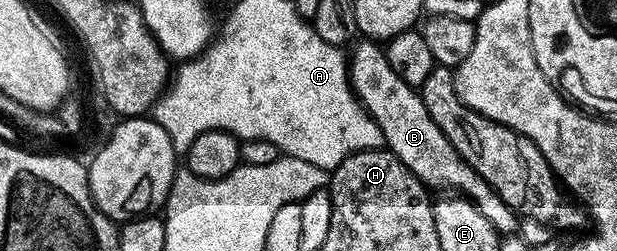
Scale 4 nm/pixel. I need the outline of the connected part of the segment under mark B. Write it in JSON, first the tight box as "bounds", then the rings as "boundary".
{"bounds":[348,39,518,234],"boundary":[[[371,39],[357,40],[351,49],[348,79],[352,82],[352,90],[357,99],[381,128],[387,149],[429,190],[444,191],[449,185],[452,188],[449,190],[474,202],[478,211],[490,219],[497,233],[515,234],[518,229],[516,212],[502,203],[498,191],[494,191],[494,187],[490,187],[490,183],[486,183],[486,179],[482,179],[482,175],[478,175],[478,171],[474,171],[474,167],[470,167],[462,155],[458,155],[458,151],[454,151],[450,139],[446,139],[446,135],[438,131],[438,123],[430,119],[430,111],[426,111],[426,103],[422,103],[419,92],[398,79],[398,75],[394,75],[394,67],[390,67],[384,49]]]}

